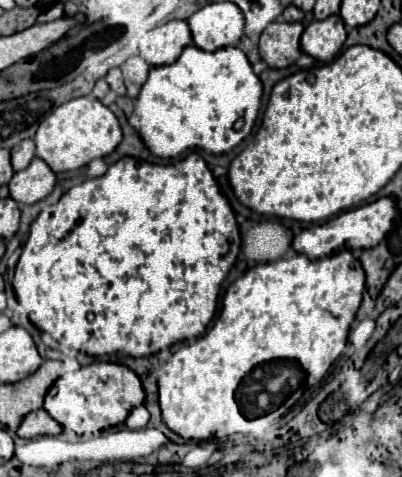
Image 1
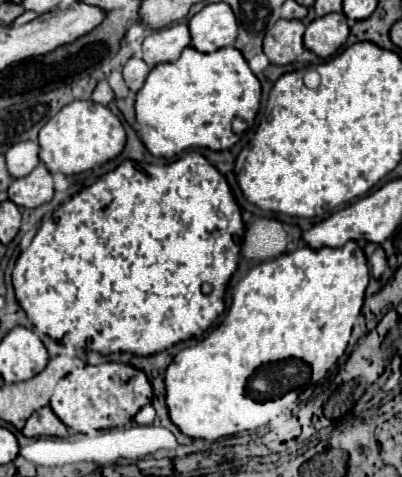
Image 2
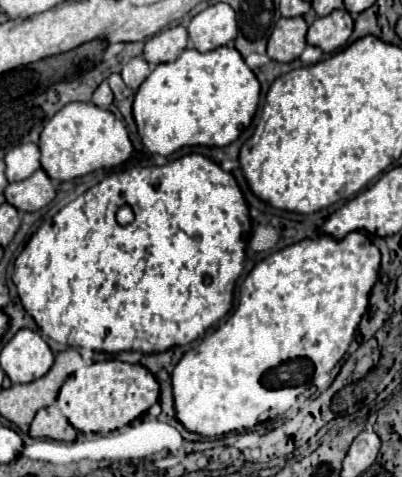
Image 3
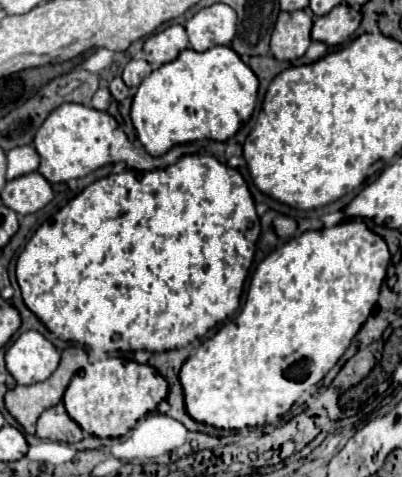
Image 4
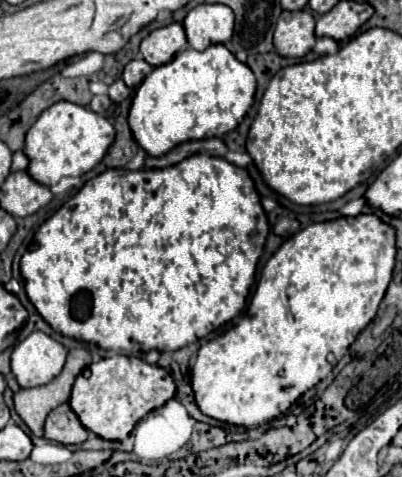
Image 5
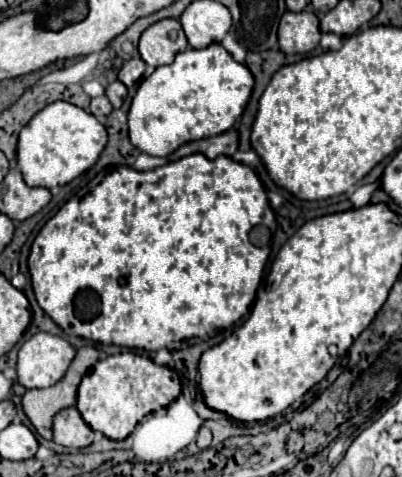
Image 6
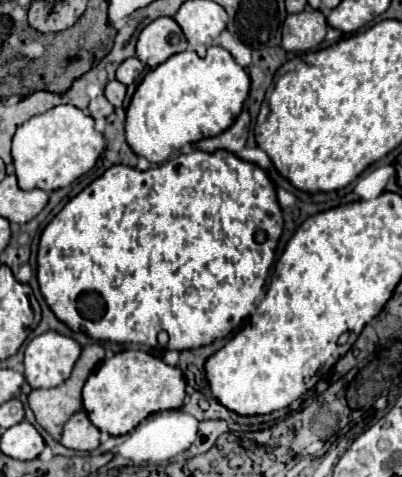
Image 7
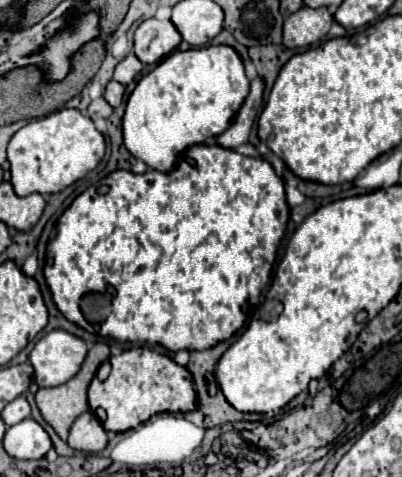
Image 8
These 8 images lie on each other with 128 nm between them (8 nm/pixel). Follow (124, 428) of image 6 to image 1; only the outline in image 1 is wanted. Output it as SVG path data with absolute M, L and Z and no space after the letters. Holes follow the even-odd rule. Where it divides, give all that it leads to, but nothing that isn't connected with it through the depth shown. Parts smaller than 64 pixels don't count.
M98 362L60 376L46 394L44 410L60 422L62 428L76 432L78 436L90 436L98 430L124 424L130 410L142 406L144 398L146 392L136 372L122 364Z

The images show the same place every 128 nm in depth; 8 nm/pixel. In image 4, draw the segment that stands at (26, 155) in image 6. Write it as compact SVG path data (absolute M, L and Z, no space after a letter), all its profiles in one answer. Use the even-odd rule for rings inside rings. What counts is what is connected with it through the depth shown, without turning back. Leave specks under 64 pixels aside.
M62 104L54 112L50 112L50 116L44 120L44 124L38 128L34 136L34 148L40 156L38 172L50 184L66 182L72 178L82 178L100 166L114 164L120 160L124 160L128 168L134 168L134 170L166 168L174 164L178 158L200 150L198 146L182 144L182 146L168 150L162 156L150 156L146 150L132 146L132 142L126 138L120 124L108 112L100 112L90 106L82 106L82 104Z

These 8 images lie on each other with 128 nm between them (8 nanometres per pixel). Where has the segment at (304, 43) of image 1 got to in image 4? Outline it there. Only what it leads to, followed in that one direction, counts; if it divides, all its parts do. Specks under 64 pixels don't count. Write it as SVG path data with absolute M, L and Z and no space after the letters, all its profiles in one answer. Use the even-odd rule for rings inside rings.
M338 4L326 16L316 18L312 26L312 40L338 46L356 32L360 20L362 20L362 12L358 8L352 8L348 4Z

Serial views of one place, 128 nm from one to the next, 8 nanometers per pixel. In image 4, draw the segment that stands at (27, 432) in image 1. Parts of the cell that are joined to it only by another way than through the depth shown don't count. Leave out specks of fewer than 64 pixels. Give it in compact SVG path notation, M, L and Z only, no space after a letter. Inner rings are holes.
M56 404L48 408L40 418L38 418L38 438L48 438L48 440L60 440L60 442L80 442L82 440L82 430L80 426L68 416L64 404Z

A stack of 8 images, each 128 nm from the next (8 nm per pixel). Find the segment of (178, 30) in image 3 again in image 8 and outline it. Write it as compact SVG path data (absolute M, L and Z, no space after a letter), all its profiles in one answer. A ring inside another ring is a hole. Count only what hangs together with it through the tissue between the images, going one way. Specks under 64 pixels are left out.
M144 20L134 32L134 54L142 64L154 64L168 56L182 42L180 32L170 20Z

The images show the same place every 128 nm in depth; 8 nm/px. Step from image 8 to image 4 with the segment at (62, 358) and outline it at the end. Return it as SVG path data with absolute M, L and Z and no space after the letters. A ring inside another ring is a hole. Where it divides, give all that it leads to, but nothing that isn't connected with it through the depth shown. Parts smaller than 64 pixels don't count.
M24 332L6 352L6 368L18 384L44 382L60 364L60 352L40 332Z

